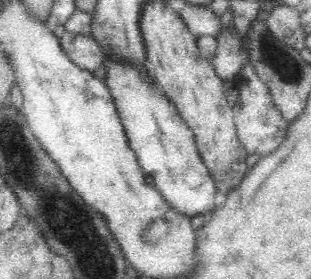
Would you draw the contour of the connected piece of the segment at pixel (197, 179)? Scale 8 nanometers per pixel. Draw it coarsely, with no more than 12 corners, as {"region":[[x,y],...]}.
{"region":[[107,62],[143,170],[175,211],[211,216],[195,134],[141,71]]}

